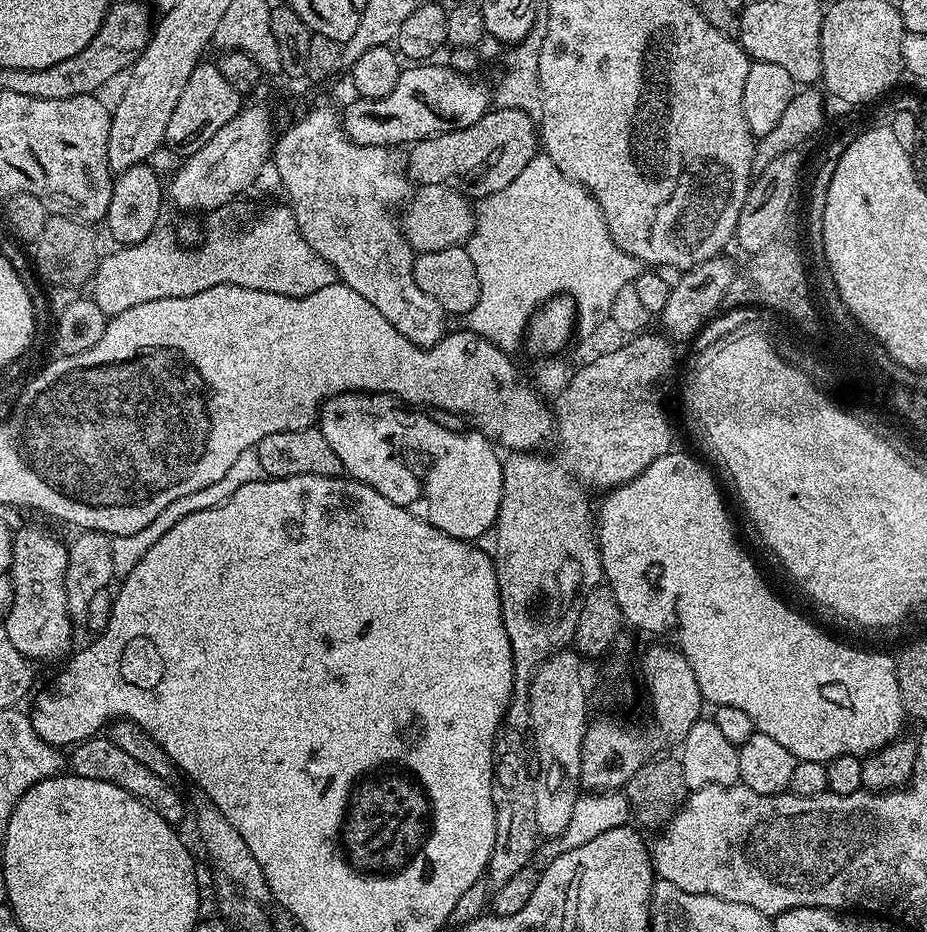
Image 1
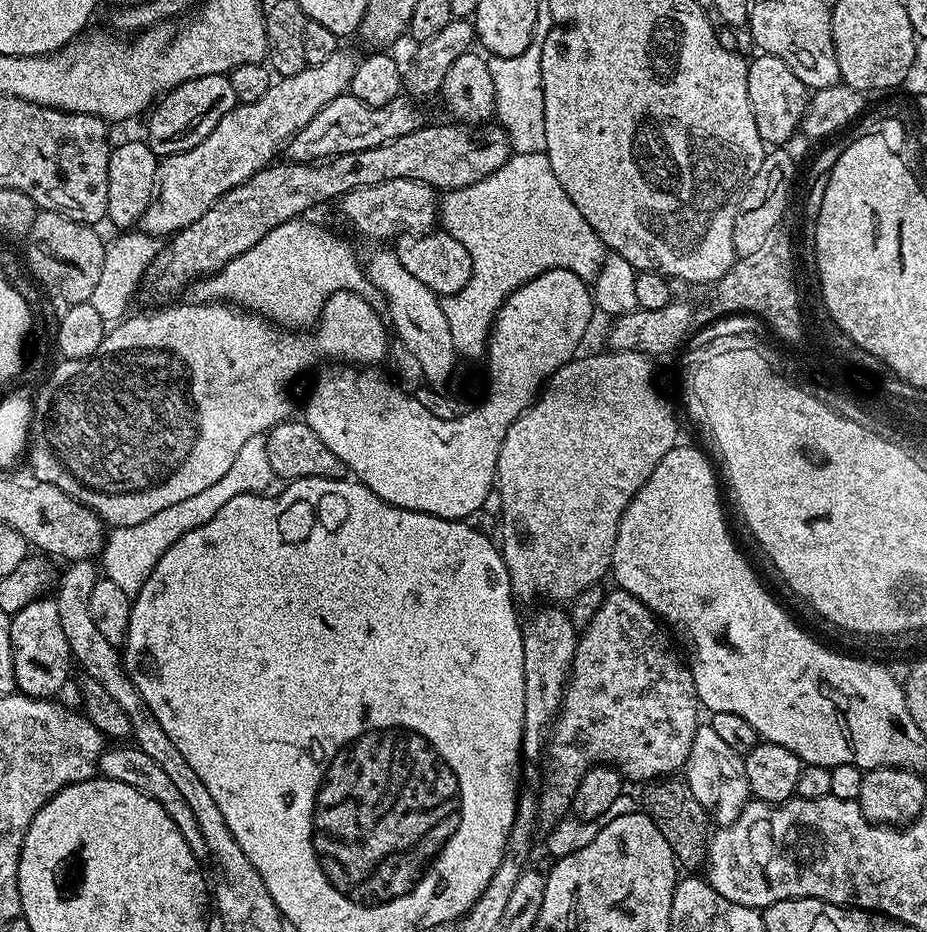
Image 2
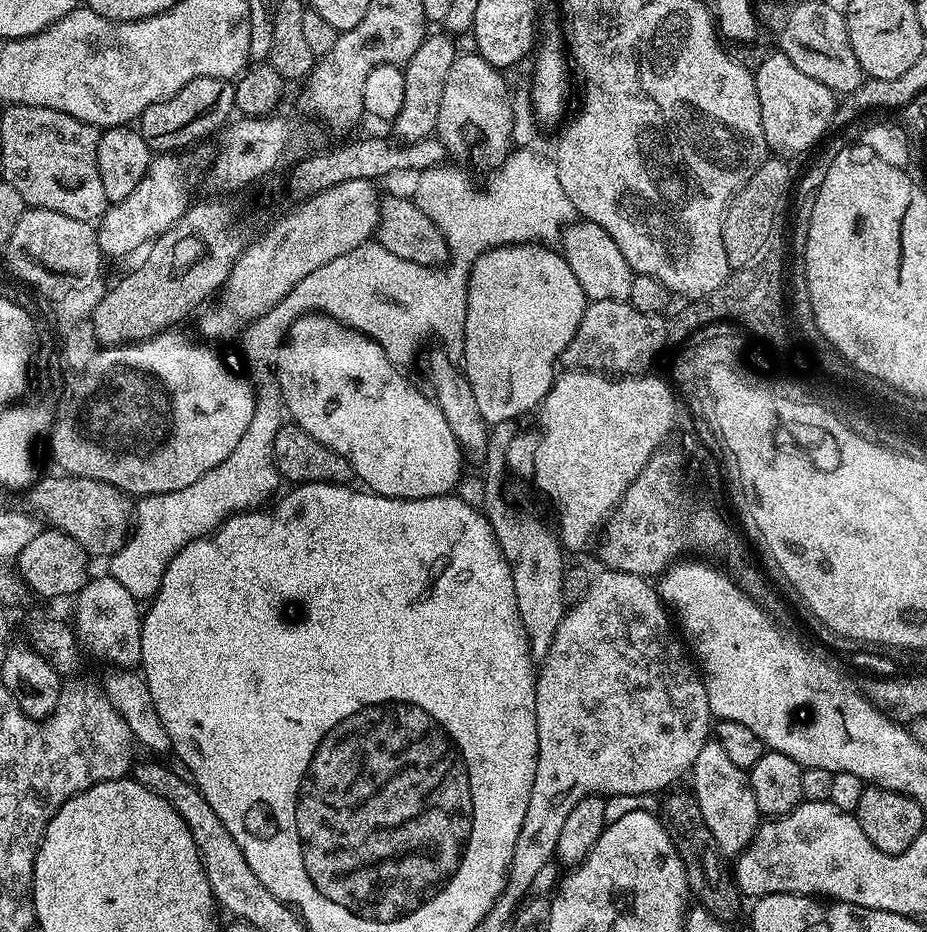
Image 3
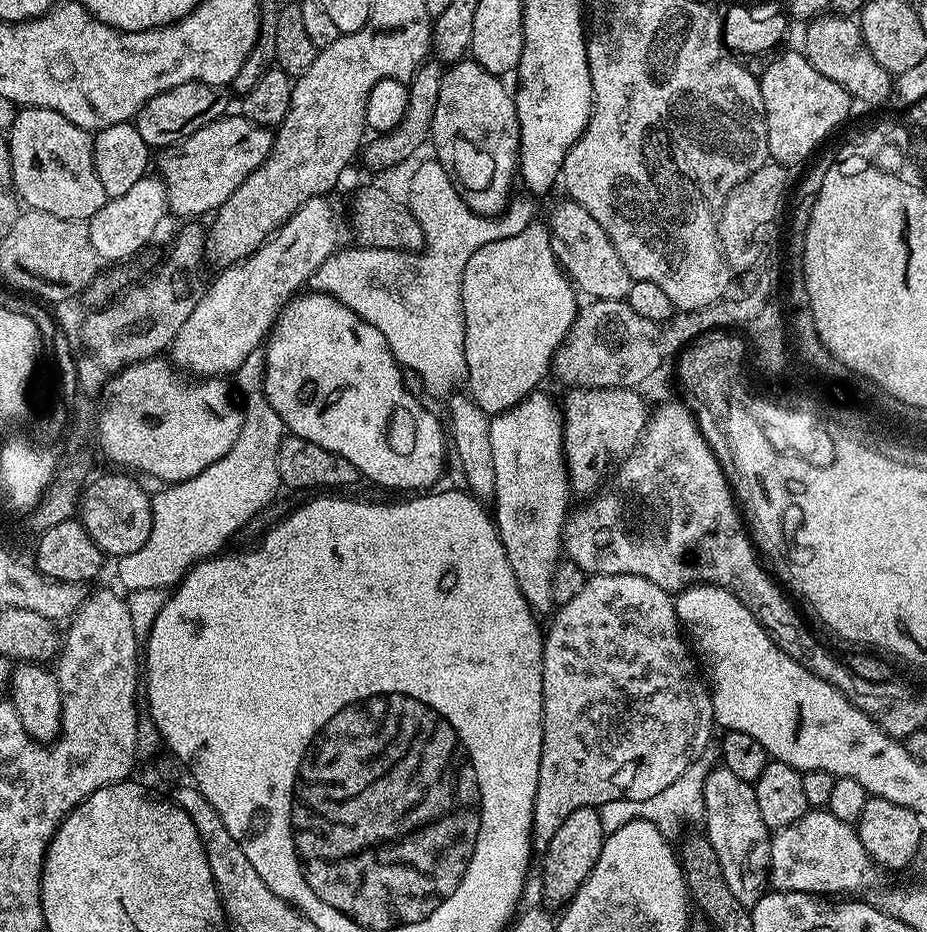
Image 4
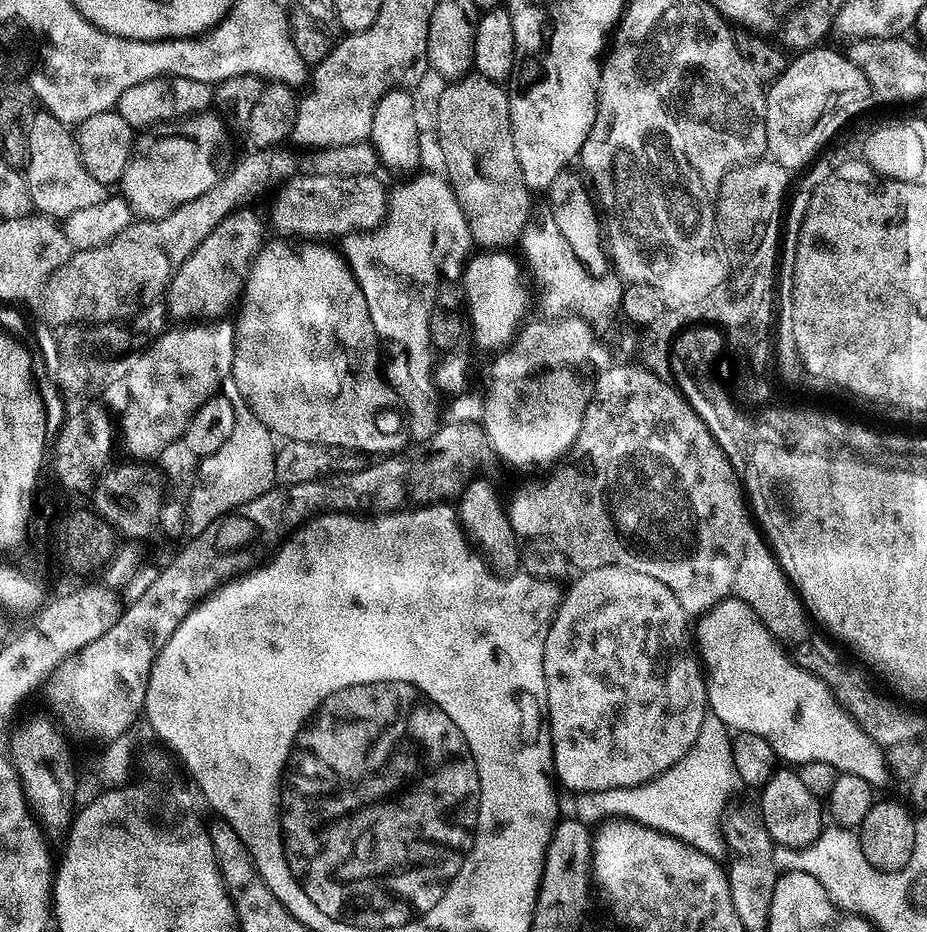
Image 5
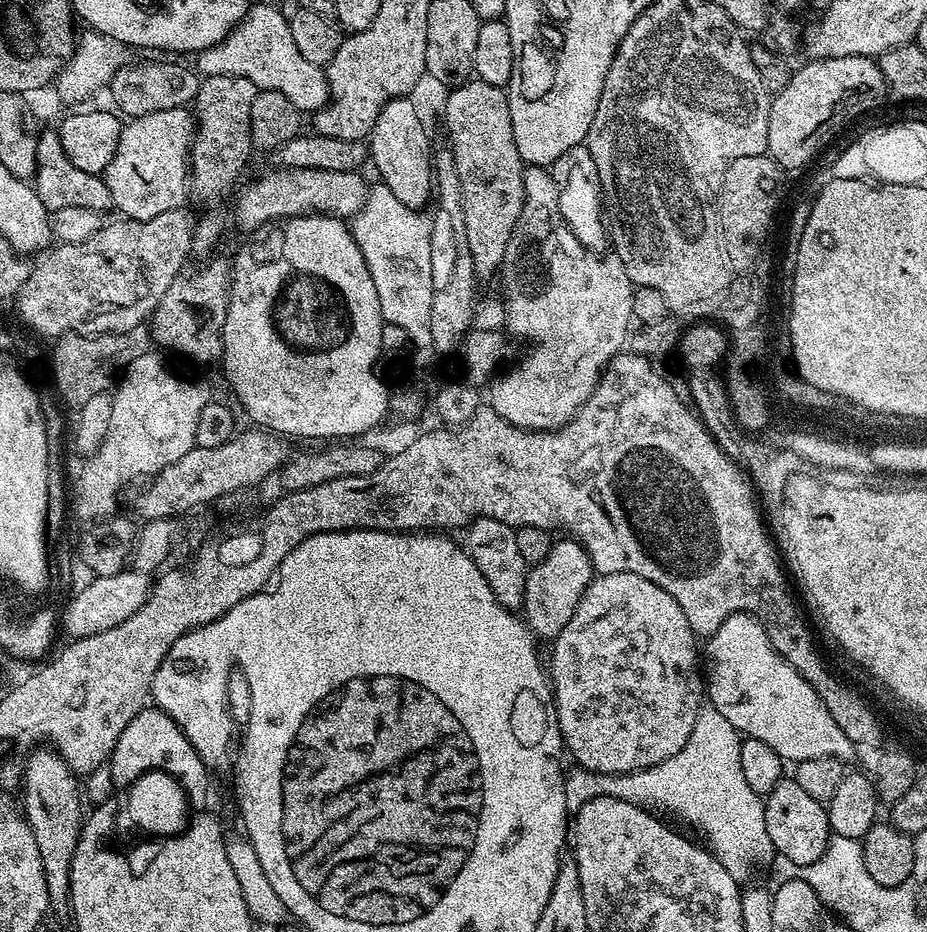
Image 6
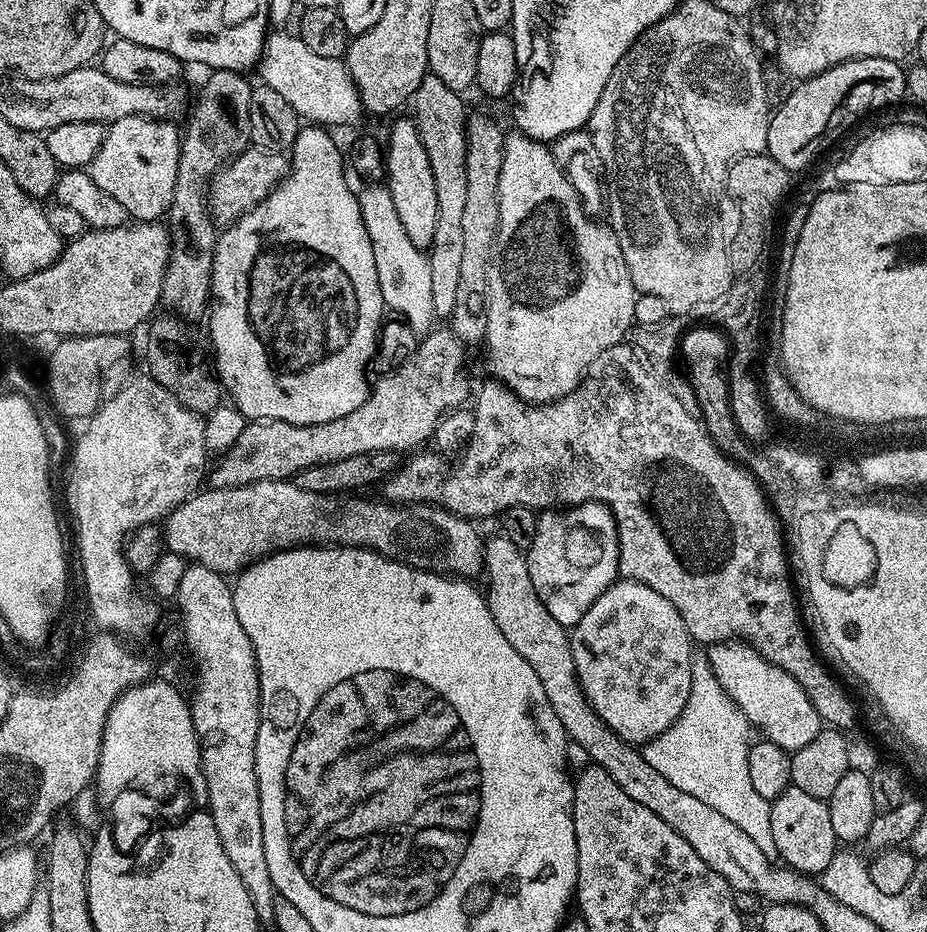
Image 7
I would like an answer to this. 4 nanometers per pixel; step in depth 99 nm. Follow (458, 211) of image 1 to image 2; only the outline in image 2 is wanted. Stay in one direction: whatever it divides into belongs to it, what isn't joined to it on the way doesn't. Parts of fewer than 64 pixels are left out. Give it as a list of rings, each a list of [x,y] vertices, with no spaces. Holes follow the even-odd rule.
[[[394,178],[374,186],[362,186],[339,197],[340,212],[348,224],[364,236],[373,236],[380,242],[383,236],[395,238],[401,232],[431,232],[438,224],[438,192],[426,182],[410,178]]]

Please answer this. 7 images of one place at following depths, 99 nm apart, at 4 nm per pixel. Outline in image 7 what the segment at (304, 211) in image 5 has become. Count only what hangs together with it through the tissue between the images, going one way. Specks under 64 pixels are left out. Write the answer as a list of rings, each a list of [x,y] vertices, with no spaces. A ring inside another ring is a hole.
[[[250,146],[242,155],[232,157],[210,181],[208,198],[213,220],[217,225],[227,226],[242,218],[284,181],[289,167],[289,157],[275,148]]]

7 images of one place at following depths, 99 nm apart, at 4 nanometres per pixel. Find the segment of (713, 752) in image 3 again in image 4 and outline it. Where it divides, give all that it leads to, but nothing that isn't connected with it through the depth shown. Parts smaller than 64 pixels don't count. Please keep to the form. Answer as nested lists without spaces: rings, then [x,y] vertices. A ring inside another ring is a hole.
[[[722,766],[713,767],[704,780],[704,819],[703,831],[706,833],[710,846],[714,846],[714,854],[718,854],[719,865],[725,874],[725,880],[742,906],[752,909],[762,899],[768,883],[768,841],[770,829],[762,822],[762,813],[758,811],[758,798],[753,785],[742,782],[731,770]]]

